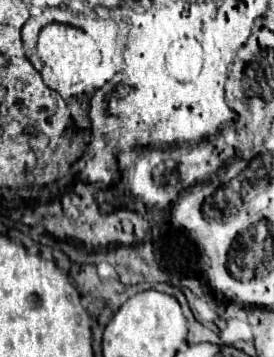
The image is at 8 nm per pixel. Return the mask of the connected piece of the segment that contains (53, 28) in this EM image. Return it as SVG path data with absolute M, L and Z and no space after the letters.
M48 23L46 27L42 27L38 37L38 53L46 69L50 69L60 81L82 81L86 75L94 73L96 65L100 63L96 41L88 37L82 29L64 23Z

